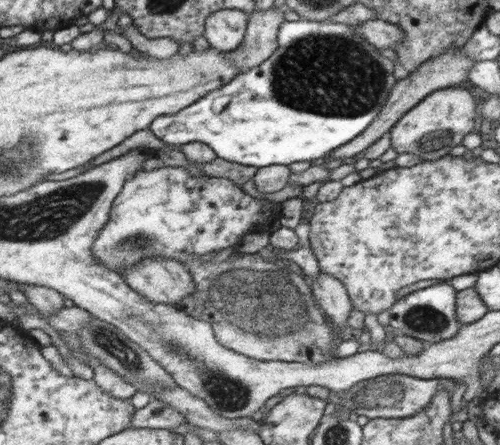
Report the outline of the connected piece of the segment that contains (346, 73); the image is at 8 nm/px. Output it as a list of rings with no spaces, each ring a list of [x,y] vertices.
[[[300,19],[297,21],[285,21],[281,23],[279,34],[277,34],[278,47],[275,52],[263,63],[249,69],[243,75],[239,75],[239,81],[235,81],[235,85],[225,85],[223,89],[219,87],[217,93],[208,94],[199,102],[192,104],[189,108],[183,109],[180,113],[171,116],[160,116],[155,118],[151,124],[151,131],[162,139],[167,145],[181,147],[185,143],[205,143],[215,153],[217,157],[241,165],[251,165],[258,169],[273,165],[289,166],[295,161],[317,161],[319,158],[331,155],[333,150],[341,147],[341,145],[355,139],[371,122],[377,117],[385,99],[388,99],[391,88],[397,83],[394,77],[394,69],[396,65],[387,52],[379,51],[371,43],[362,39],[356,33],[355,25],[345,25],[343,23],[329,23],[327,21],[318,22],[317,20]]]

